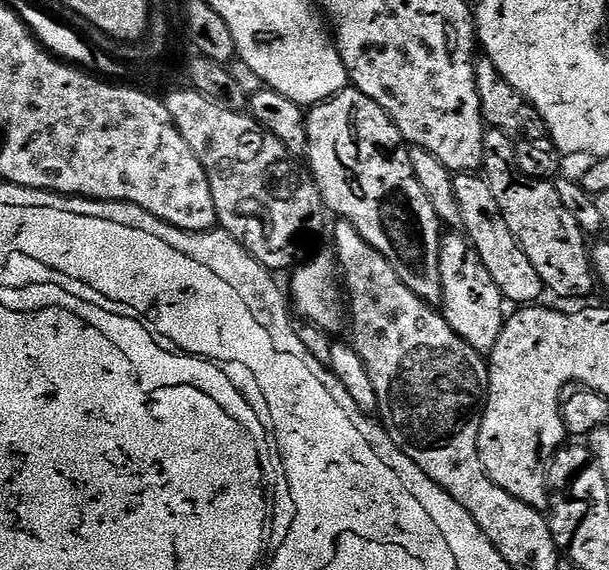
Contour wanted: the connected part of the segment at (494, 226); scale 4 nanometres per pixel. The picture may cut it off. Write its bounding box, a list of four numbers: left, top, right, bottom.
[453,173,544,305]

